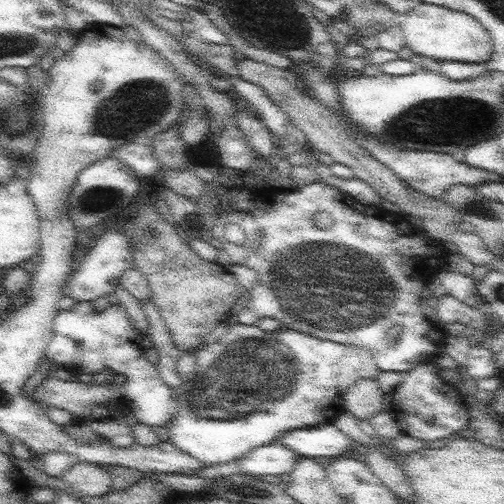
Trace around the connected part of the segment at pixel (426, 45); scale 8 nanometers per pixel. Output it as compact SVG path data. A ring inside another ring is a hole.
M419 4L411 8L403 16L399 28L405 38L405 50L411 50L419 56L429 56L435 60L469 60L473 64L479 64L487 62L493 52L489 34L481 28L481 24L477 24L473 16L449 8L439 8L437 4Z

